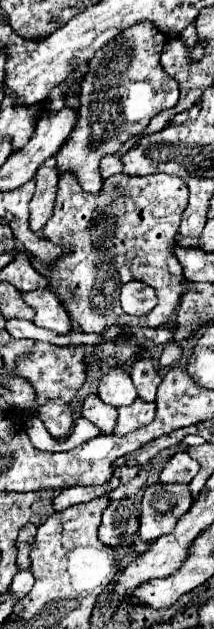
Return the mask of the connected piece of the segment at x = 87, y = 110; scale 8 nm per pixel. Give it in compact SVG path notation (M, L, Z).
M142 22L120 32L88 62L88 72L80 88L78 124L56 154L56 170L74 172L86 192L102 188L98 166L104 154L116 154L128 138L148 126L152 116L178 102L178 82L160 66L164 44L166 36L150 22Z

